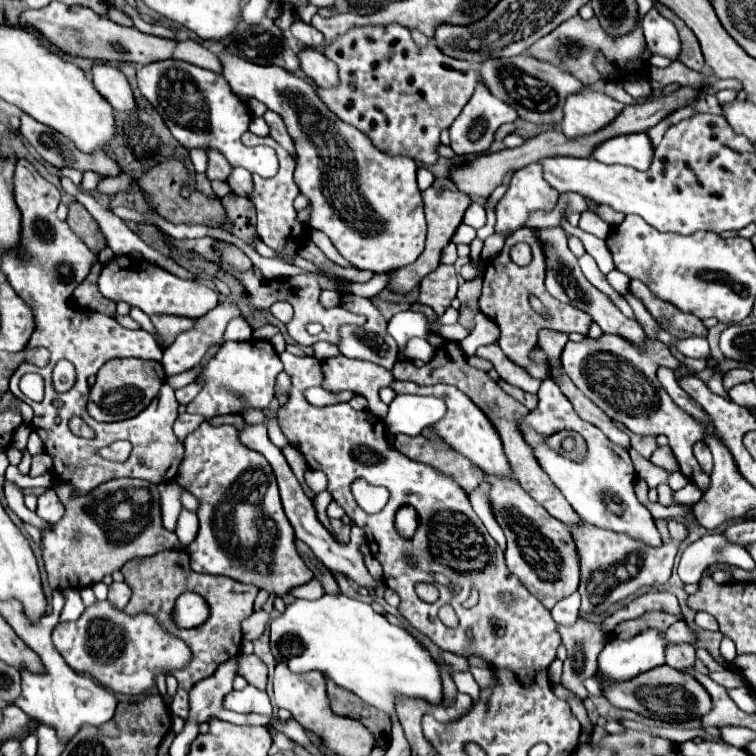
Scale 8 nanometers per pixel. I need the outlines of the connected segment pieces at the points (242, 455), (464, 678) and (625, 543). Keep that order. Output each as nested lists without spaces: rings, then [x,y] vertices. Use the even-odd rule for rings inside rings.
[[[201,422],[199,428],[185,438],[185,462],[181,464],[181,470],[175,480],[199,500],[199,508],[197,508],[199,534],[185,548],[191,560],[191,568],[195,572],[229,576],[233,580],[253,584],[261,590],[275,592],[277,596],[283,596],[291,588],[313,580],[313,572],[305,566],[305,562],[301,560],[295,548],[295,530],[289,526],[289,520],[285,518],[279,500],[277,480],[269,462],[259,452],[245,448],[239,442],[237,430],[233,426],[215,428],[209,426],[207,422]]]
[[[451,672],[451,678],[453,678],[453,682],[455,682],[455,686],[457,686],[459,692],[469,694],[473,700],[479,698],[479,686],[473,680],[471,672]]]
[[[669,520],[671,542],[661,544],[659,548],[653,548],[653,546],[645,546],[645,542],[637,542],[637,540],[629,538],[627,534],[615,534],[613,530],[601,530],[597,526],[589,526],[589,524],[571,526],[569,532],[573,534],[573,540],[577,540],[577,556],[581,558],[579,594],[581,594],[583,614],[605,612],[613,602],[631,596],[641,586],[665,584],[671,576],[679,544],[689,534],[689,530],[683,522]],[[593,572],[601,572],[601,580],[593,580]]]

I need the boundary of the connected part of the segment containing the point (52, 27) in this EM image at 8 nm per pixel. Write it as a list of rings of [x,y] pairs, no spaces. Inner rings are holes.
[[[51,2],[39,10],[25,10],[21,20],[33,24],[53,46],[71,56],[93,58],[99,62],[135,62],[135,64],[149,64],[157,60],[175,58],[221,74],[221,60],[195,40],[167,40],[149,36],[139,32],[137,28],[125,28],[111,22],[109,18],[101,18],[93,10],[83,6],[67,6],[61,2]]]

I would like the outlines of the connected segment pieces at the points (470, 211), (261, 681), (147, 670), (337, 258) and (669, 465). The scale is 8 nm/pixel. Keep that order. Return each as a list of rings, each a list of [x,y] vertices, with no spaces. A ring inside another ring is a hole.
[[[473,202],[473,206],[469,206],[469,208],[467,208],[463,222],[465,222],[465,224],[469,224],[469,226],[473,226],[475,230],[477,230],[477,228],[481,228],[481,226],[485,226],[485,222],[487,222],[485,210],[483,210],[479,204],[475,204],[475,202]]]
[[[237,654],[237,674],[243,676],[251,686],[265,690],[267,684],[267,666],[255,656],[247,656],[247,654]]]
[[[107,600],[87,608],[77,622],[59,622],[53,628],[51,638],[55,650],[75,672],[91,676],[113,692],[131,696],[153,692],[159,672],[169,674],[191,660],[187,644],[167,634],[151,614],[127,616]]]
[[[313,232],[313,234],[311,234],[311,240],[313,240],[313,244],[315,244],[317,248],[321,248],[321,250],[323,250],[323,254],[327,254],[335,264],[343,266],[341,254],[337,254],[337,252],[335,252],[335,248],[331,246],[331,242],[327,240],[327,236],[325,236],[325,234],[321,234],[321,232]]]
[[[657,448],[653,452],[653,456],[649,458],[649,462],[659,466],[659,468],[663,468],[663,470],[667,470],[667,472],[675,472],[677,470],[677,460],[673,458],[673,452],[669,452],[667,448]]]

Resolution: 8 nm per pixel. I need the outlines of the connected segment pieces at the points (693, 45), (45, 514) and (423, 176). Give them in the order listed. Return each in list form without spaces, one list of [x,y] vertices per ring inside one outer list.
[[[655,2],[655,6],[657,6],[657,10],[659,10],[665,18],[669,18],[669,20],[675,24],[675,28],[679,30],[679,38],[681,38],[681,54],[679,54],[679,60],[681,60],[687,68],[701,72],[703,66],[705,66],[705,62],[703,62],[703,54],[701,54],[699,42],[697,42],[695,34],[691,32],[691,28],[687,28],[687,24],[685,24],[679,16],[675,16],[673,12],[669,12],[669,10],[667,10],[665,6],[661,6],[659,2]]]
[[[49,488],[45,494],[39,496],[39,504],[37,504],[35,514],[39,518],[43,518],[45,522],[51,522],[51,524],[61,520],[61,502],[59,502],[53,488]]]
[[[418,168],[417,170],[417,184],[420,191],[424,191],[434,182],[434,175],[427,168]]]

